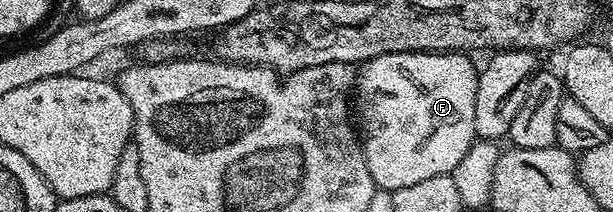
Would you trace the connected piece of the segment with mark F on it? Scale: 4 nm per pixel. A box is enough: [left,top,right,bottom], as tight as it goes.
[353,53,479,192]

